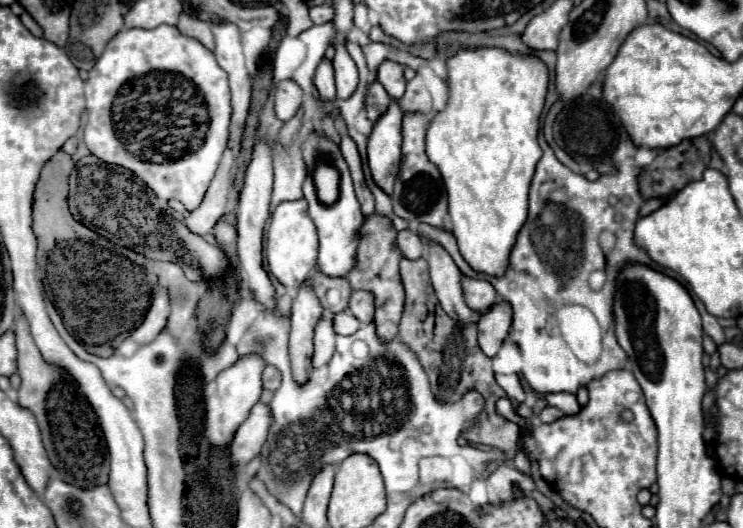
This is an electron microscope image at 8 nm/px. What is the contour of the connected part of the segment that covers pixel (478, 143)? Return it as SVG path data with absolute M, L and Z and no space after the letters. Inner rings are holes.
M495 47L461 51L447 59L447 67L451 95L447 107L433 117L427 129L427 157L439 167L443 175L449 197L451 233L457 239L463 259L477 273L503 277L509 269L509 257L517 235L527 221L529 185L535 165L543 155L537 143L537 131L539 115L547 95L549 73L539 59L511 55Z

